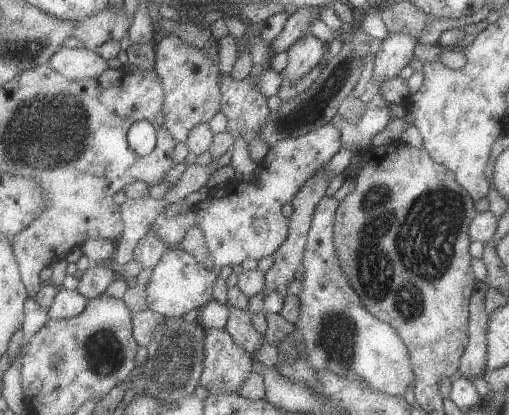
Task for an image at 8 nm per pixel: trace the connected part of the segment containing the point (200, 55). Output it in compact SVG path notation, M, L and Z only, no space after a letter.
M177 34L165 36L156 48L156 72L162 77L166 91L164 108L166 109L166 127L173 137L184 144L190 136L191 130L199 124L207 124L219 111L222 111L222 75L219 60L212 58L204 49L189 45Z

